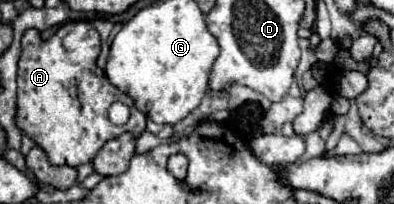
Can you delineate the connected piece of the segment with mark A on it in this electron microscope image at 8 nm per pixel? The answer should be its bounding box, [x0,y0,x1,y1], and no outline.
[17,22,147,168]

